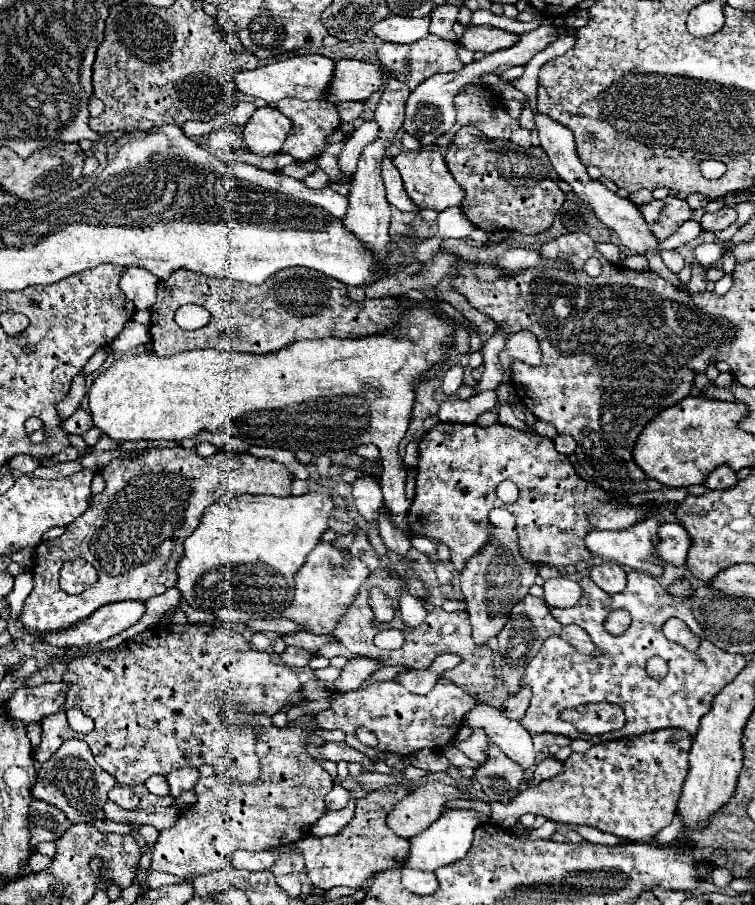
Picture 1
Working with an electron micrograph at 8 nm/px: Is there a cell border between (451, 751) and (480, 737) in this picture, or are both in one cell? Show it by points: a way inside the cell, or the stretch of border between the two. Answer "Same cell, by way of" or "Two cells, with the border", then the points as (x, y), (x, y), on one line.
Two cells, with the border (459, 742), (460, 751), (462, 751), (462, 753), (464, 753), (466, 757), (472, 759), (472, 761), (476, 761), (476, 763), (478, 763), (479, 766)

